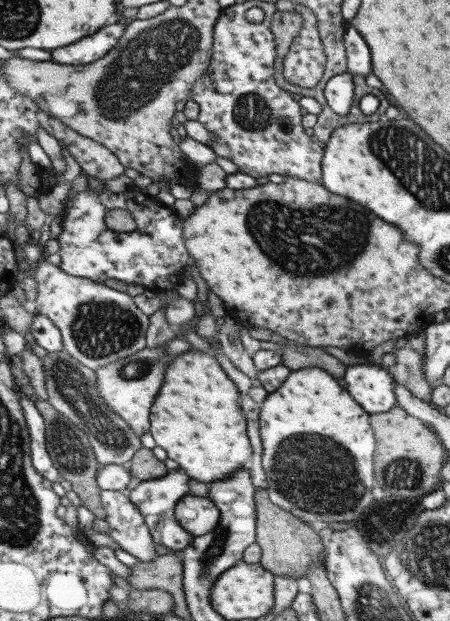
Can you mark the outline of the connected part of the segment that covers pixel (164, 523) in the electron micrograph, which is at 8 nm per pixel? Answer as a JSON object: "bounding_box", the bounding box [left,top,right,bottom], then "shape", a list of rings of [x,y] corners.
{"bounding_box":[128,466,194,551],"shape":[[[179,466],[177,469],[170,470],[167,475],[161,478],[136,482],[128,492],[128,497],[144,515],[146,524],[149,526],[156,544],[166,546],[173,551],[184,551],[193,543],[194,539],[193,533],[187,531],[176,518],[177,504],[180,503],[184,496],[191,494],[189,491],[190,478],[191,476]]]}

